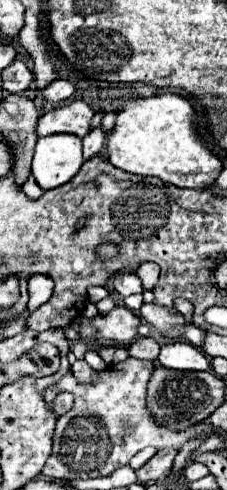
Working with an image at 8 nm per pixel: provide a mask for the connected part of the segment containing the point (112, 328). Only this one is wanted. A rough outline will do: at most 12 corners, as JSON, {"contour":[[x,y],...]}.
{"contour":[[127,307],[83,317],[81,339],[129,345],[141,319]]}

